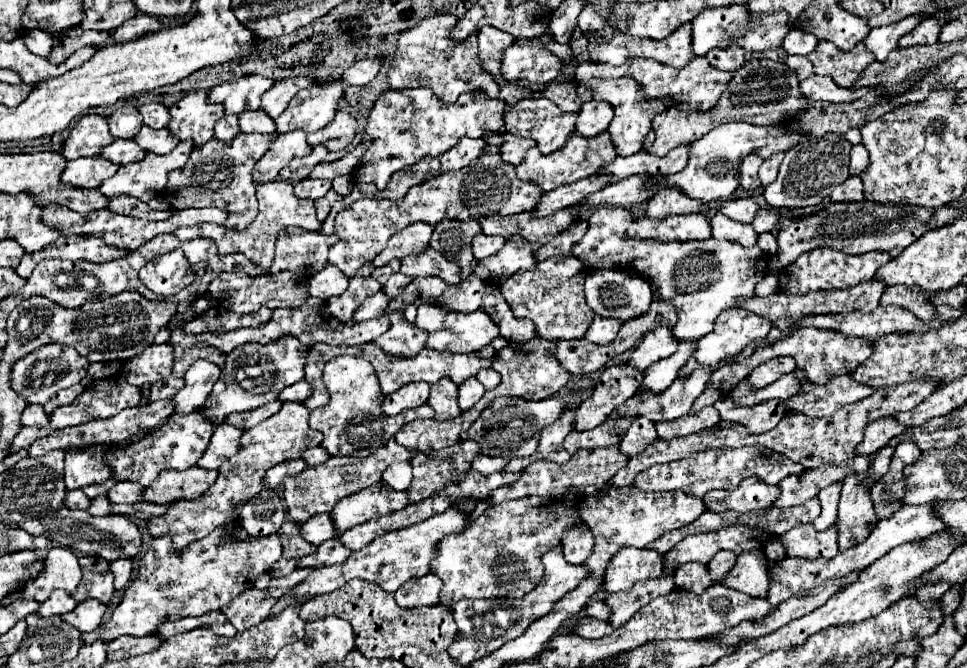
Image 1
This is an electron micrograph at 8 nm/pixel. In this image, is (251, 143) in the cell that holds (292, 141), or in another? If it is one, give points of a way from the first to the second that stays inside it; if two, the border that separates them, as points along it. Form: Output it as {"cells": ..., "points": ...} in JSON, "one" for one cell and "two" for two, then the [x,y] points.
{"cells":"two","points":[[254,171],[255,164],[263,157],[263,154],[267,153],[267,150],[280,137],[280,134]]}

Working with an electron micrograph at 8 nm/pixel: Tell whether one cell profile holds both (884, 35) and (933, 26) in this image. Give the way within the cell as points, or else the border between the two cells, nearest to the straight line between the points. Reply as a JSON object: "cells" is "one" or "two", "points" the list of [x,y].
{"cells":"two","points":[[898,47],[898,41],[929,16]]}

